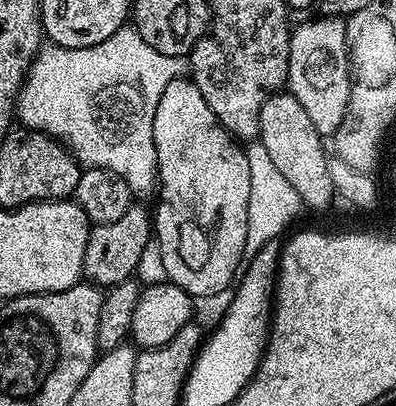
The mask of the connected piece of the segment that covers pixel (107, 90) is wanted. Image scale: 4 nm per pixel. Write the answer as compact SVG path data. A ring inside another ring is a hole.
M131 25L117 29L113 37L105 37L105 41L97 45L47 45L35 56L27 71L17 100L17 119L22 126L44 131L52 139L59 140L84 168L105 167L114 175L120 175L136 200L147 201L143 199L156 194L159 178L157 149L153 145L155 106L165 85L180 78L184 71L185 63L180 56L157 53L157 49L144 41Z

